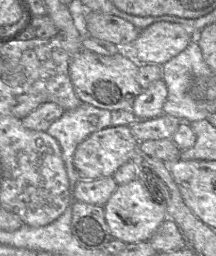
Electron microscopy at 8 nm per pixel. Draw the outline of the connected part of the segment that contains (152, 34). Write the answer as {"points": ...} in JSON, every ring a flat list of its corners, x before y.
{"points":[[156,22,141,30,131,45,131,55,139,64,163,66,194,41,181,24]]}

